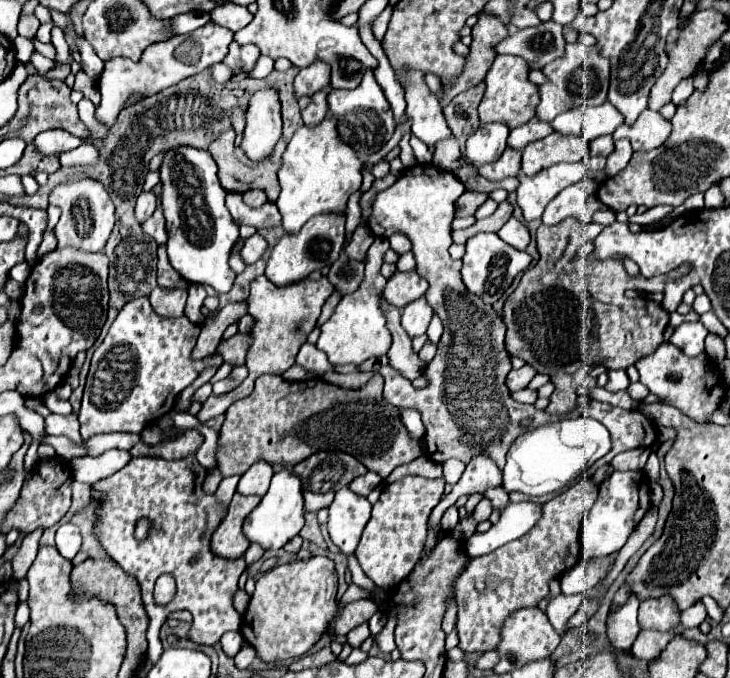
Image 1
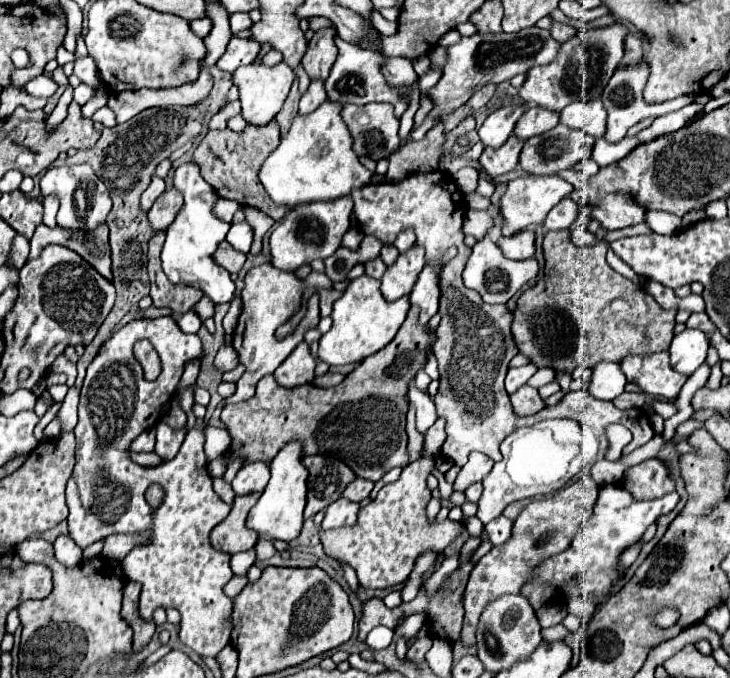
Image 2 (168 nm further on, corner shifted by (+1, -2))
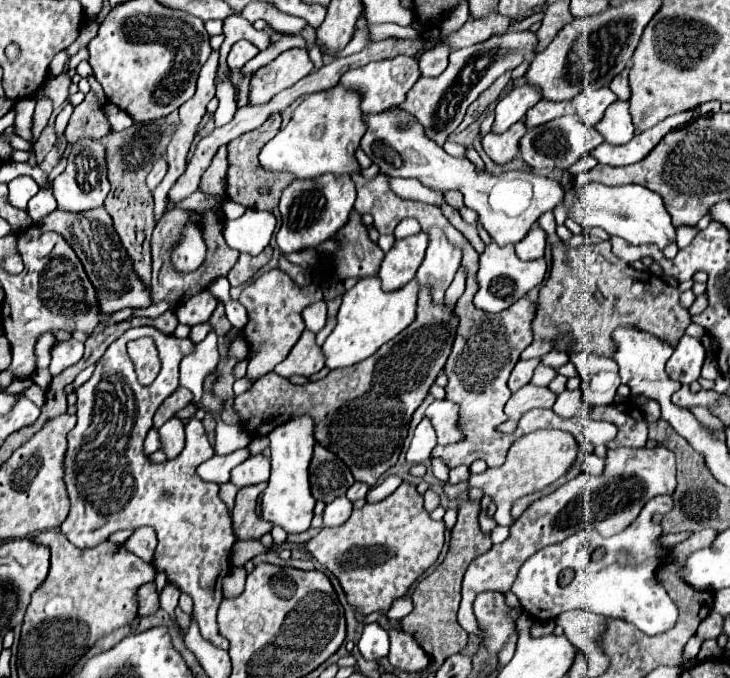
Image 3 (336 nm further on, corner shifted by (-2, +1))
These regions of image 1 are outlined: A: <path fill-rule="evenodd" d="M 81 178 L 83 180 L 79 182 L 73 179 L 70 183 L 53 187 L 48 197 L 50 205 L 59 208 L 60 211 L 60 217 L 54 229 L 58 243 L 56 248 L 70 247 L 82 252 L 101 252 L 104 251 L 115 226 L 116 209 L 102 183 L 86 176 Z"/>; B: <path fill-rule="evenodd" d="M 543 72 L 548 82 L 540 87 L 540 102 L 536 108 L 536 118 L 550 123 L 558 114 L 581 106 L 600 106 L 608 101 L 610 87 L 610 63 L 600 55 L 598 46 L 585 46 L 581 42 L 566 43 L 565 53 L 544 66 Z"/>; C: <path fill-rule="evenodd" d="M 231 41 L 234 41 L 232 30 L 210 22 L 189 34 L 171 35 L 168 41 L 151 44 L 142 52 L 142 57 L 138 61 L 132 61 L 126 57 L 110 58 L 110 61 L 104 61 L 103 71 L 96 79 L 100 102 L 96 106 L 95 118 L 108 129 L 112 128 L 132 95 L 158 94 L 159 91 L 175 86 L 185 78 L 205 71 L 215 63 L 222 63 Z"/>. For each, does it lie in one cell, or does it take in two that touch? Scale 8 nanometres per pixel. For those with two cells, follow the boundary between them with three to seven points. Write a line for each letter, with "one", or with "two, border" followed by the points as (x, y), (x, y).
A: one
B: one
C: one

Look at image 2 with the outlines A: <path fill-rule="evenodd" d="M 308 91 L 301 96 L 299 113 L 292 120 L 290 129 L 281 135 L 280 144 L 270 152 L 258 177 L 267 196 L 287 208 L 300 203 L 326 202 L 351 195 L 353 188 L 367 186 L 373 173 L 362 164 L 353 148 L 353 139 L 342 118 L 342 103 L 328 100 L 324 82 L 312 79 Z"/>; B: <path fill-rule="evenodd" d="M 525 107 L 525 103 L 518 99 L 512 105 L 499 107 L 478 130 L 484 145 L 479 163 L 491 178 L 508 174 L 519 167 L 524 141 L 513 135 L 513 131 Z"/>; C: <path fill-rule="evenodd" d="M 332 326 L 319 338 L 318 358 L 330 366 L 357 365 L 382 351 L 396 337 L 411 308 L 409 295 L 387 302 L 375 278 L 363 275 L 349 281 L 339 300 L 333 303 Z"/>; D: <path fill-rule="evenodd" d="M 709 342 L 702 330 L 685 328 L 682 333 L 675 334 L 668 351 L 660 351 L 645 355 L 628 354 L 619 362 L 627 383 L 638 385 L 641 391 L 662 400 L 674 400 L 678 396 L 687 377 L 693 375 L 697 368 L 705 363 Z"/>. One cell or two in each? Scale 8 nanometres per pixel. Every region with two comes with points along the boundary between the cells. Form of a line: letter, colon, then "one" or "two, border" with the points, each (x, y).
A: two, border (327, 99), (308, 113), (298, 113)
B: two, border (512, 135), (497, 147), (484, 147)
C: one
D: two, border (667, 351), (669, 364), (676, 371), (687, 376)

